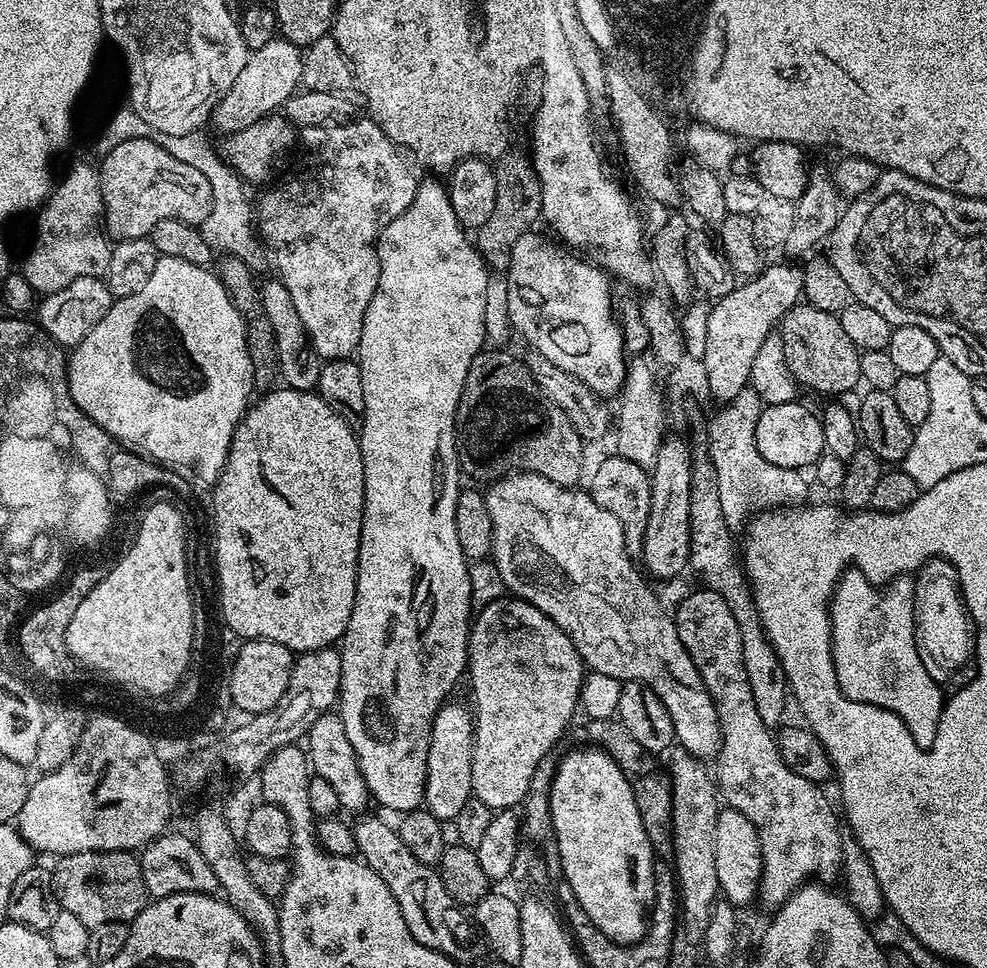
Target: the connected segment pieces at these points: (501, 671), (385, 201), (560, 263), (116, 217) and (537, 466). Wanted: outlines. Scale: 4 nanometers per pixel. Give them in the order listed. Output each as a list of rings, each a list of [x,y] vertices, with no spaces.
[[[507,598],[508,600],[492,600],[484,609],[475,613],[472,627],[468,634],[468,667],[466,669],[467,679],[472,679],[472,700],[476,703],[474,707],[474,731],[471,758],[471,788],[475,799],[490,806],[493,811],[507,811],[521,805],[524,796],[530,786],[530,780],[540,760],[546,758],[554,744],[563,734],[573,714],[576,714],[580,703],[580,688],[584,684],[586,665],[583,658],[575,650],[570,650],[570,641],[566,633],[557,626],[554,621],[542,610],[534,607],[529,600],[519,598]]]
[[[353,118],[343,122],[329,122],[327,124],[319,124],[318,126],[310,126],[309,128],[299,129],[298,140],[301,145],[304,143],[304,148],[306,151],[308,151],[308,165],[306,165],[305,168],[301,170],[300,176],[294,177],[293,180],[288,180],[285,182],[285,184],[278,185],[277,188],[269,187],[267,190],[264,190],[269,190],[269,192],[262,193],[260,196],[260,201],[255,201],[254,204],[254,220],[258,225],[258,235],[262,241],[263,247],[267,249],[267,251],[268,248],[270,251],[272,251],[272,260],[274,263],[276,263],[275,275],[286,286],[286,290],[290,290],[290,299],[294,302],[294,307],[298,309],[298,315],[300,315],[302,318],[302,326],[306,326],[306,334],[310,338],[312,349],[314,349],[320,356],[321,361],[346,360],[349,359],[349,357],[351,357],[353,353],[357,351],[357,349],[359,349],[360,339],[362,338],[362,322],[364,321],[364,315],[366,314],[366,306],[370,306],[370,298],[374,298],[376,287],[378,286],[380,263],[378,262],[378,254],[376,253],[376,242],[380,238],[380,232],[382,231],[382,229],[386,226],[390,226],[390,222],[394,222],[394,218],[398,218],[406,210],[406,206],[414,198],[414,194],[416,193],[418,187],[418,179],[416,180],[415,174],[412,173],[410,169],[408,169],[407,162],[404,161],[402,157],[400,157],[400,155],[402,155],[401,149],[389,138],[387,131],[385,131],[385,129],[381,127],[381,125],[379,128],[379,126],[376,125],[372,120],[360,119],[361,118]]]
[[[533,230],[514,242],[510,266],[506,273],[509,292],[509,316],[513,329],[529,340],[531,347],[542,353],[554,366],[583,380],[597,396],[615,397],[624,386],[626,353],[624,334],[619,319],[612,317],[612,288],[603,268],[597,268],[575,251],[561,246],[555,239],[547,240]]]
[[[130,138],[126,142],[118,142],[118,146],[102,157],[99,163],[104,227],[113,241],[139,240],[147,237],[162,218],[178,218],[178,222],[198,226],[206,218],[206,214],[210,214],[212,209],[210,182],[200,171],[194,170],[194,166],[186,166],[186,162],[178,162],[174,154],[170,154],[167,148],[158,146],[155,140]]]
[[[485,350],[479,352],[474,358],[474,362],[470,362],[470,370],[464,379],[464,389],[462,390],[462,398],[458,402],[458,410],[456,411],[456,453],[460,459],[460,467],[465,477],[473,476],[476,480],[484,480],[483,482],[491,482],[499,480],[508,475],[513,470],[527,470],[534,474],[542,474],[542,478],[550,478],[550,482],[558,482],[563,488],[571,488],[579,485],[580,480],[580,463],[584,460],[585,441],[574,430],[574,426],[570,422],[570,418],[566,418],[566,414],[562,414],[562,410],[558,406],[554,406],[541,394],[538,386],[534,382],[534,378],[530,374],[528,367],[524,365],[523,359],[519,355],[511,356],[508,350]]]

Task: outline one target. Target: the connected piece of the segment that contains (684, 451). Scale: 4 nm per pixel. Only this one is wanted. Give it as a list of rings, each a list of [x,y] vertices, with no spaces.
[[[669,435],[661,442],[657,461],[650,475],[652,493],[650,494],[650,518],[644,531],[644,550],[642,568],[649,577],[672,580],[680,571],[689,567],[691,553],[691,450],[692,444],[680,436]]]

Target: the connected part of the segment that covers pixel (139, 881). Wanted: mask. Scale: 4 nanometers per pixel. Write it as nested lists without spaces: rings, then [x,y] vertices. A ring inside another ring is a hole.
[[[75,852],[59,857],[55,863],[56,868],[51,869],[52,883],[56,885],[61,908],[70,910],[88,928],[102,926],[102,922],[131,922],[150,903],[139,859],[132,852]]]

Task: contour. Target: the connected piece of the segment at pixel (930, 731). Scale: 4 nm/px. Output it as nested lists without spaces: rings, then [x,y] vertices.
[[[845,571],[836,585],[830,601],[832,617],[832,661],[840,689],[852,700],[888,709],[902,718],[919,748],[931,749],[937,738],[937,728],[946,703],[940,697],[937,677],[922,666],[922,658],[916,645],[916,619],[914,618],[914,594],[916,582],[911,575],[897,576],[887,586],[877,586],[861,572]]]

